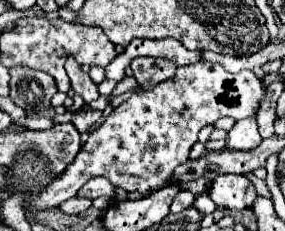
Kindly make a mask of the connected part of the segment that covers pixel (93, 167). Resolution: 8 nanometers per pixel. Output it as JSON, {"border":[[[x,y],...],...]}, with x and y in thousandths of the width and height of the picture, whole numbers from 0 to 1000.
{"border":[[[695,264],[625,290],[618,325],[568,351],[540,385],[463,411],[407,463],[309,593],[302,636],[267,671],[246,723],[189,775],[154,827],[98,870],[91,913],[154,913],[218,887],[260,853],[274,818],[323,766],[372,766],[393,801],[449,835],[526,835],[582,801],[611,732],[660,697],[688,584],[716,541],[758,532],[772,506],[856,515],[905,481],[933,385],[884,307],[800,316],[779,281]]]}

